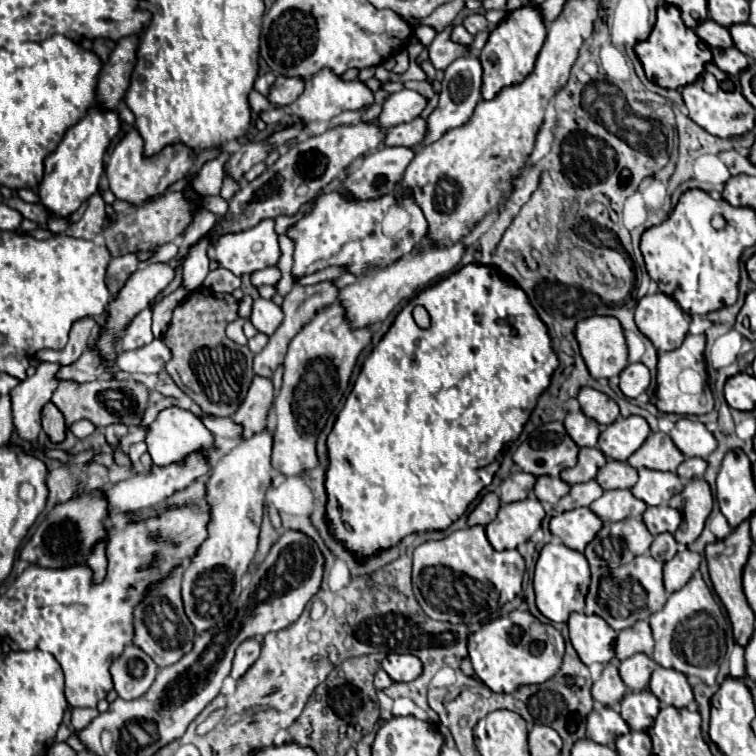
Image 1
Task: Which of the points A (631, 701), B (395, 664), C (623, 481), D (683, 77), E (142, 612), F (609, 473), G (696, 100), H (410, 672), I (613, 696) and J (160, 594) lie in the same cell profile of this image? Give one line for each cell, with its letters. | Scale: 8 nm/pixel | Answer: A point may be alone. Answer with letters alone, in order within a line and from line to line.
A
B H
C F
D
E J
G
I

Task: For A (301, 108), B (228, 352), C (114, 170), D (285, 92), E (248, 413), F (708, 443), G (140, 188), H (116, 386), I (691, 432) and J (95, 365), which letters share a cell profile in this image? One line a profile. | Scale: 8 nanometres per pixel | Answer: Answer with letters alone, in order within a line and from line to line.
A
B
C G
D
E
F I
H
J

